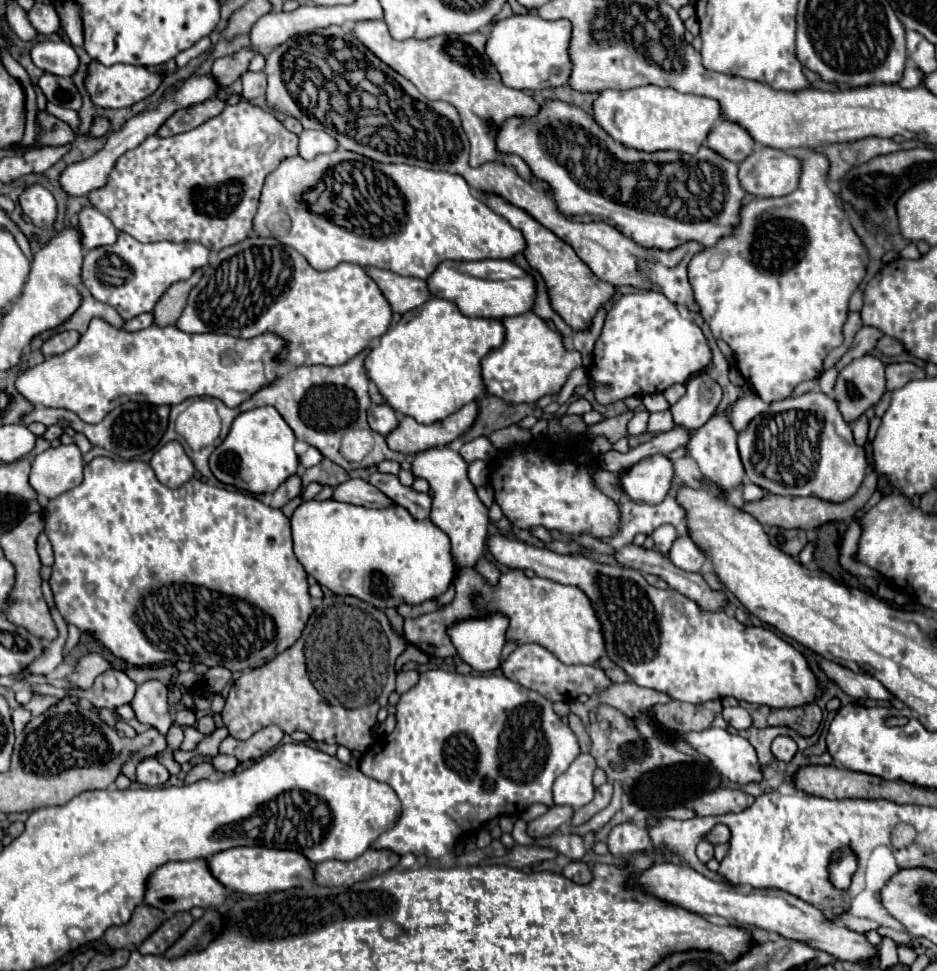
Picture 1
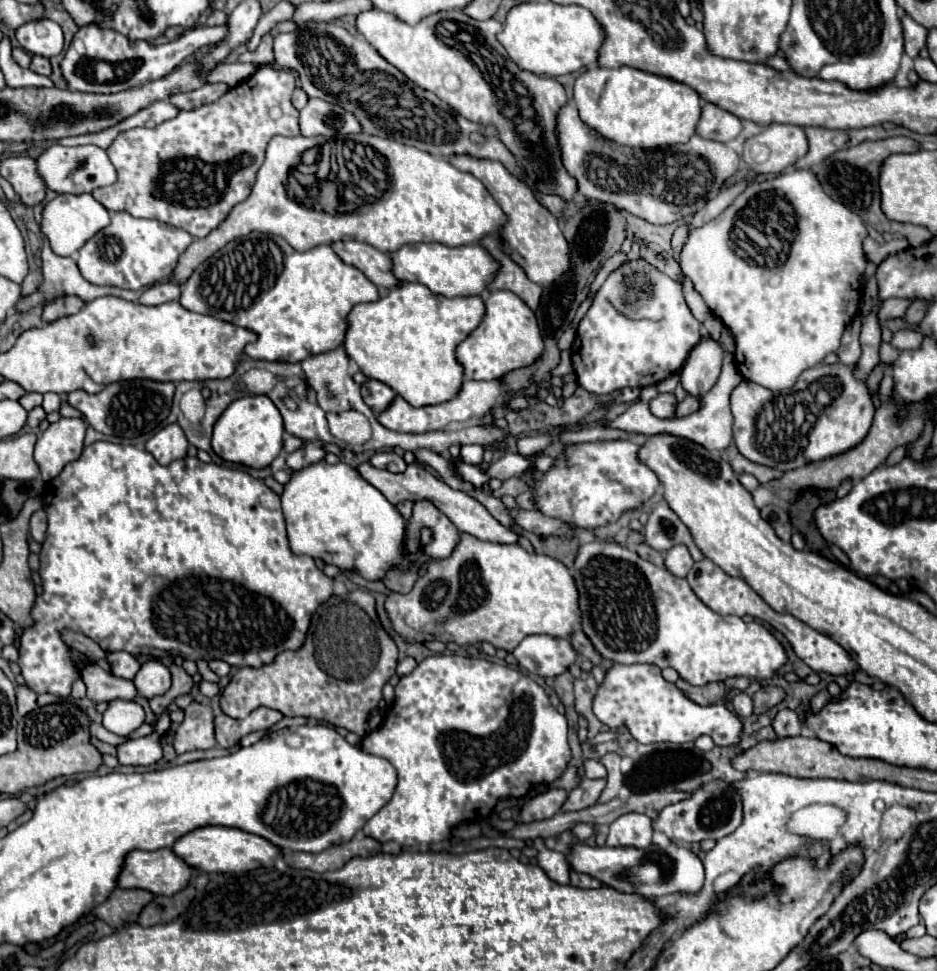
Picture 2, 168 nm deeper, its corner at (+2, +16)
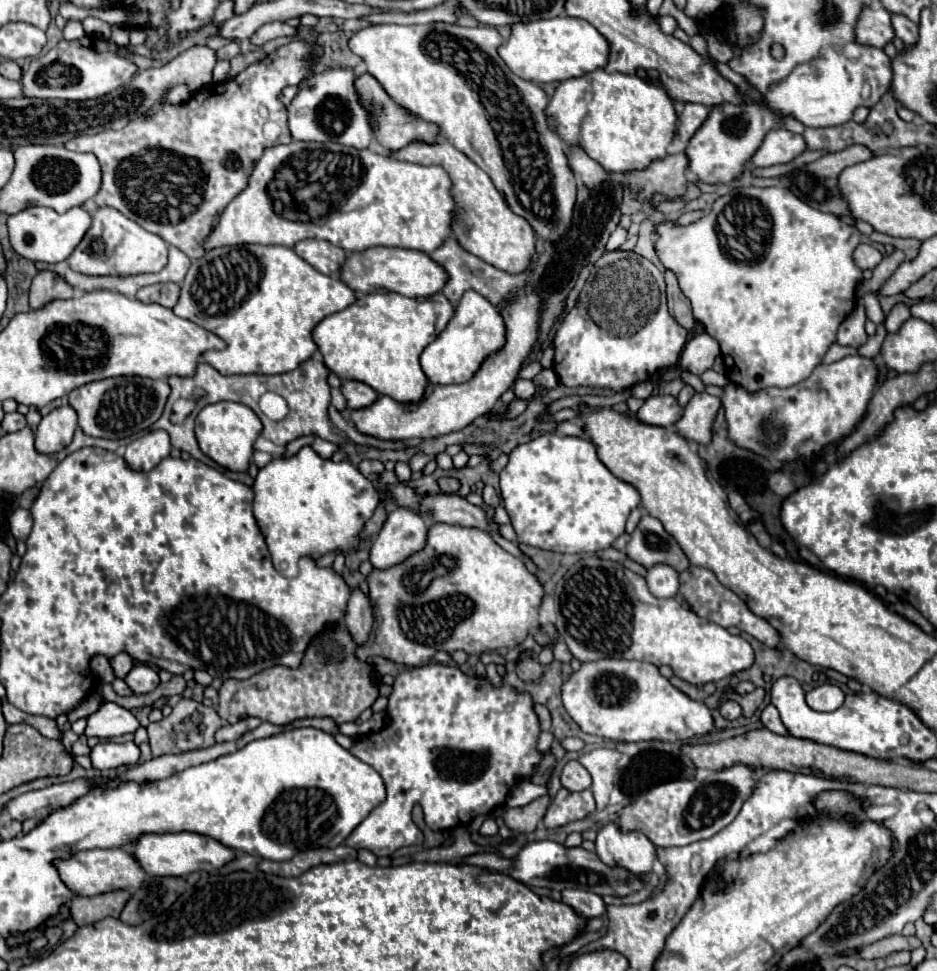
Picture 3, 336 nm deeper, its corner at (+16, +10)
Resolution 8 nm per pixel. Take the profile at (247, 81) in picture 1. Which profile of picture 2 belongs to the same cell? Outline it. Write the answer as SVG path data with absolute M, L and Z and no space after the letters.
M264 34L258 50L256 50L256 52L244 52L244 54L240 54L238 60L240 60L240 62L252 62L256 68L266 66L266 64L272 64L272 62L274 62L272 40L274 40L272 34Z

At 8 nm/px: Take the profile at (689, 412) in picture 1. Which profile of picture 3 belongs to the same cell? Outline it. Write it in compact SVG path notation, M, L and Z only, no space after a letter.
M706 332L694 336L682 350L682 356L680 356L680 362L678 362L678 368L684 370L684 372L690 372L690 374L696 374L700 376L702 372L706 372L708 368L712 368L714 364L714 358L720 354L720 348L718 348L718 342L708 336Z

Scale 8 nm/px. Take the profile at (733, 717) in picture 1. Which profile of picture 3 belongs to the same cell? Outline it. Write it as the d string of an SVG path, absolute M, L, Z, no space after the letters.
M726 700L726 702L720 706L720 714L722 714L726 720L736 720L736 718L742 714L742 708L740 708L738 702L734 702L734 700Z

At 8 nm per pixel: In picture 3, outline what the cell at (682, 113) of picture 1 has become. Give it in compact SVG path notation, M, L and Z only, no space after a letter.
M606 70L560 82L548 104L548 118L566 144L580 146L608 172L642 170L654 158L664 158L678 122L674 104L660 86Z

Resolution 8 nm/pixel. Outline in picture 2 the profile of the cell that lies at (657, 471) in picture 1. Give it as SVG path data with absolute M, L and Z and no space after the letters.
M602 440L602 442L582 442L582 444L566 444L564 446L564 464L554 462L548 472L536 476L534 484L534 504L536 508L550 518L558 518L568 524L572 530L584 528L594 530L598 526L606 526L616 522L622 512L638 508L646 500L654 496L660 486L658 476L638 460L638 444L628 440Z

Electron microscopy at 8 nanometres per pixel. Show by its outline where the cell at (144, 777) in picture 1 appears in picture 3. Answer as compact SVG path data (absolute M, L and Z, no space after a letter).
M104 742L92 748L92 766L96 770L112 770L120 766L134 766L140 758L140 748L134 742Z

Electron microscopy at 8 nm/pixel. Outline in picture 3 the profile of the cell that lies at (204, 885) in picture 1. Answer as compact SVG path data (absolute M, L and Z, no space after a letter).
M110 848L110 850L84 850L78 852L70 860L56 862L56 868L60 872L60 878L64 884L80 894L80 896L98 896L114 890L130 890L136 892L144 884L146 872L134 858L134 852L130 848Z

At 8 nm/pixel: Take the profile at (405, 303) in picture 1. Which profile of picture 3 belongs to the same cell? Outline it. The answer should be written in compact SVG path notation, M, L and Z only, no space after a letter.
M302 240L294 246L294 252L300 254L300 258L304 258L318 272L330 276L338 276L346 260L344 250L326 240Z

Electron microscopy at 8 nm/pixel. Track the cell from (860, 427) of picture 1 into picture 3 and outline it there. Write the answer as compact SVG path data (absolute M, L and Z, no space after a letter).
M904 304L896 306L896 308L888 314L888 318L886 318L886 332L888 332L888 334L896 334L908 318L910 318L910 310L908 310Z

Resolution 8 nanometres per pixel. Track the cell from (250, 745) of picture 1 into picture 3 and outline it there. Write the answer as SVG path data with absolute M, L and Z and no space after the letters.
M250 716L250 718L244 718L244 720L240 720L240 722L236 722L236 724L226 724L226 726L222 726L220 730L216 730L216 742L228 742L228 740L238 740L242 734L246 734L248 730L254 730L254 728L258 728L262 724L262 720L260 718L254 718L254 716Z

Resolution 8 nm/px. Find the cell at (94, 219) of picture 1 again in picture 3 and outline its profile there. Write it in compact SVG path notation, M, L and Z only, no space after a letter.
M30 206L26 210L22 210L20 214L14 214L8 218L8 232L10 232L10 242L12 248L32 260L32 262L48 262L48 264L56 264L66 260L72 250L80 244L82 236L86 234L86 230L92 226L92 218L86 210L82 208L70 208L64 214L58 214L52 208L44 208L44 206Z

